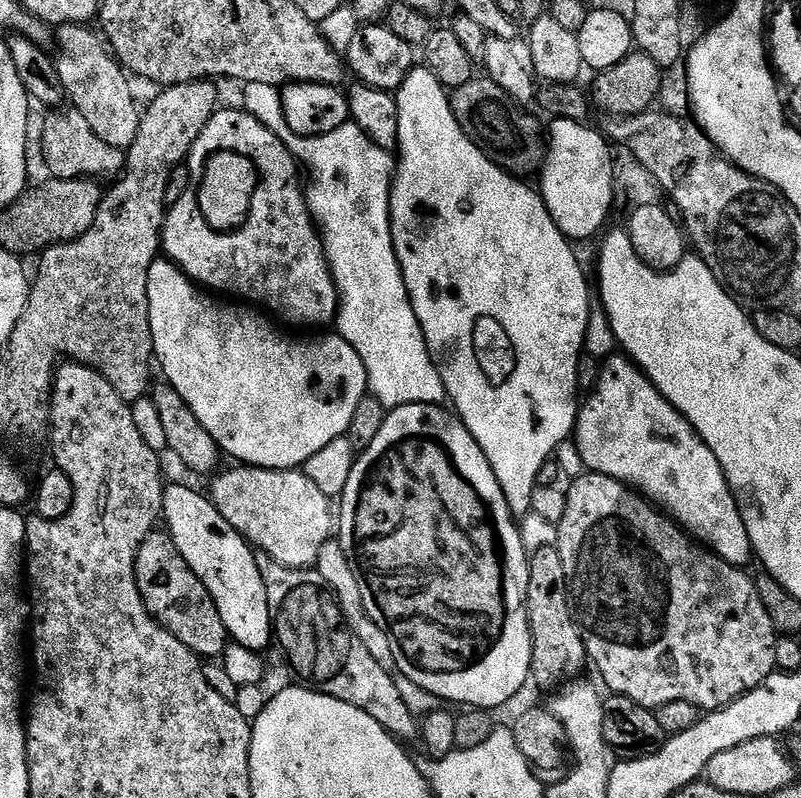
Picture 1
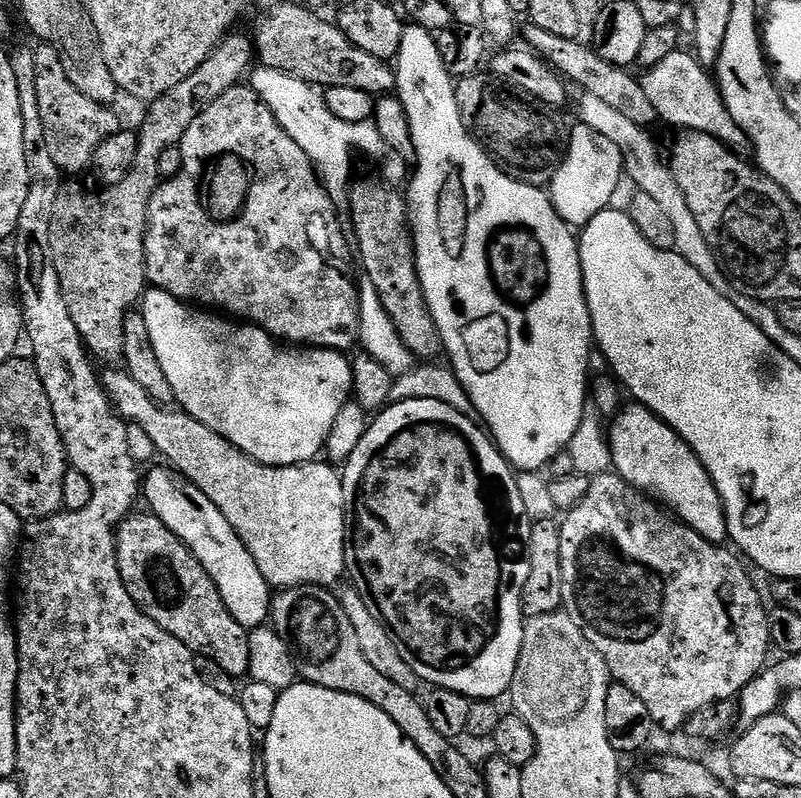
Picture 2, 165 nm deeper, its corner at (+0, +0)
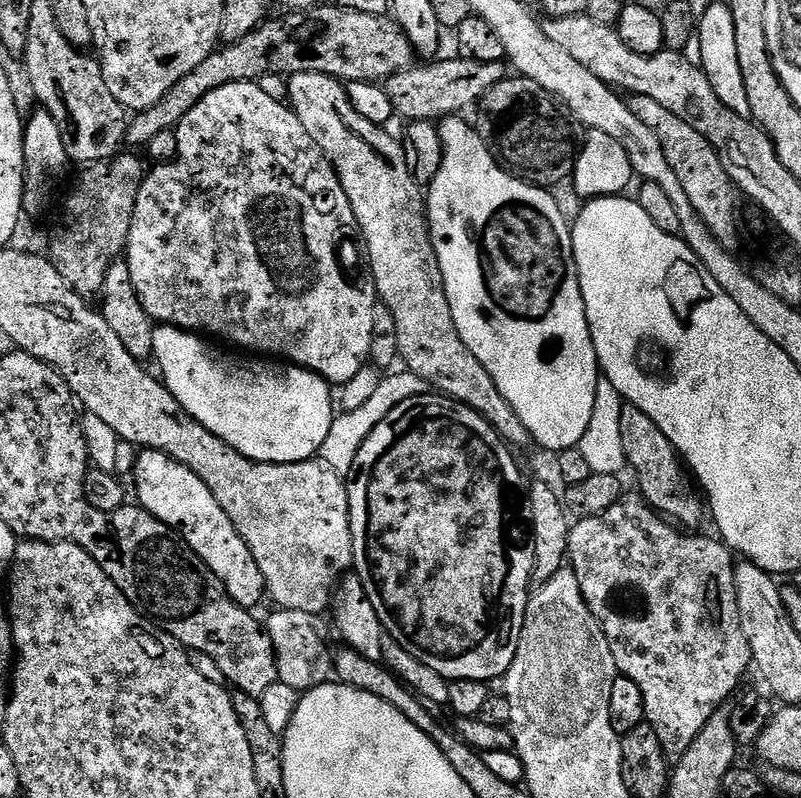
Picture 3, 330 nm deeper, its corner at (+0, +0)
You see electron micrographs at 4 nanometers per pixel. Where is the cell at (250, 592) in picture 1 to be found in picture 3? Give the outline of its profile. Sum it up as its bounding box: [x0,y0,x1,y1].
[135,448,265,610]

